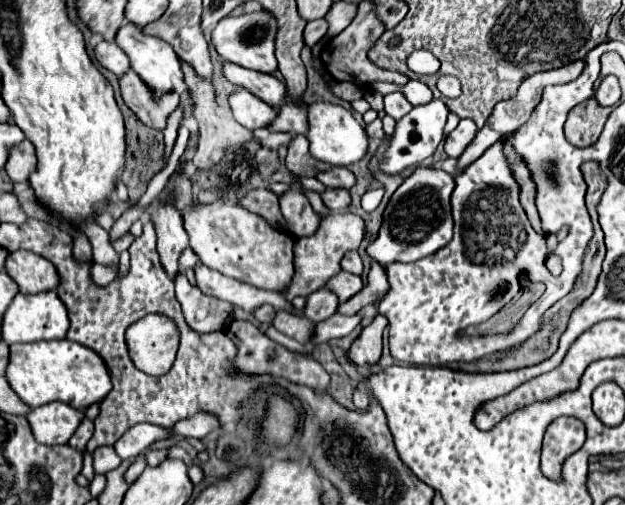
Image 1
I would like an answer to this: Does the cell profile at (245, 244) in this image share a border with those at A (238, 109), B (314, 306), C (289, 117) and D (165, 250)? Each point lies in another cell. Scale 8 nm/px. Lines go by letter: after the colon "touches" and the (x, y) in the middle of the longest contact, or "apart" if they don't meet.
A: apart
B: apart
C: apart
D: touches (184, 229)

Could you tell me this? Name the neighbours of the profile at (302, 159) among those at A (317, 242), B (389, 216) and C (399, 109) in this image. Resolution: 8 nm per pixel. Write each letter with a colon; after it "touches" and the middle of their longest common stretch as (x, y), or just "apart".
A: apart
B: apart
C: apart

